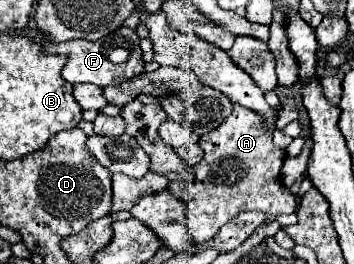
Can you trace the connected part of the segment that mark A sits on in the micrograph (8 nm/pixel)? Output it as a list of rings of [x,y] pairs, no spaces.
[[[234,105],[232,115],[220,127],[216,127],[208,135],[200,137],[200,147],[204,151],[204,157],[200,163],[196,163],[196,167],[190,169],[188,179],[186,181],[170,181],[170,185],[168,185],[168,191],[184,201],[186,219],[188,219],[188,225],[194,233],[194,239],[198,243],[204,245],[206,241],[214,239],[216,233],[220,231],[220,227],[226,225],[230,219],[234,219],[242,211],[250,211],[250,209],[262,211],[266,215],[266,221],[262,225],[268,225],[278,217],[278,213],[274,209],[282,209],[282,213],[296,211],[296,197],[282,185],[282,179],[280,179],[286,155],[282,149],[278,149],[272,143],[272,131],[268,131],[262,125],[260,115],[256,115],[254,111],[250,111],[246,107]]]

